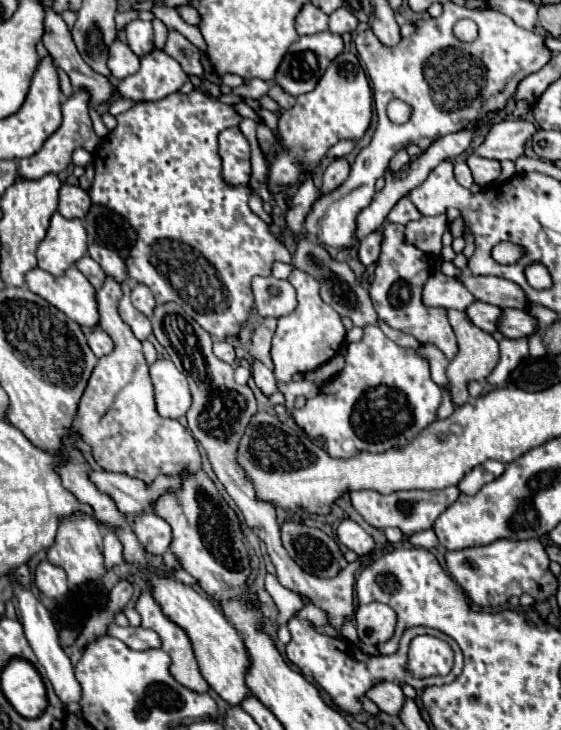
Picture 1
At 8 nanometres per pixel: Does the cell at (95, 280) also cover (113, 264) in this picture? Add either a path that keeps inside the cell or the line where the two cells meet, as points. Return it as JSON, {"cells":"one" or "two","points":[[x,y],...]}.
{"cells":"two","points":[[87,253],[98,264],[100,264],[100,266],[104,269],[104,272],[107,274],[107,276]]}

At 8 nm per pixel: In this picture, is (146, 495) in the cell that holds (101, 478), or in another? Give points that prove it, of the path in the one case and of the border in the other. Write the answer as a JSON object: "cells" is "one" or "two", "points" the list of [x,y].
{"cells":"one","points":[[123,486]]}

